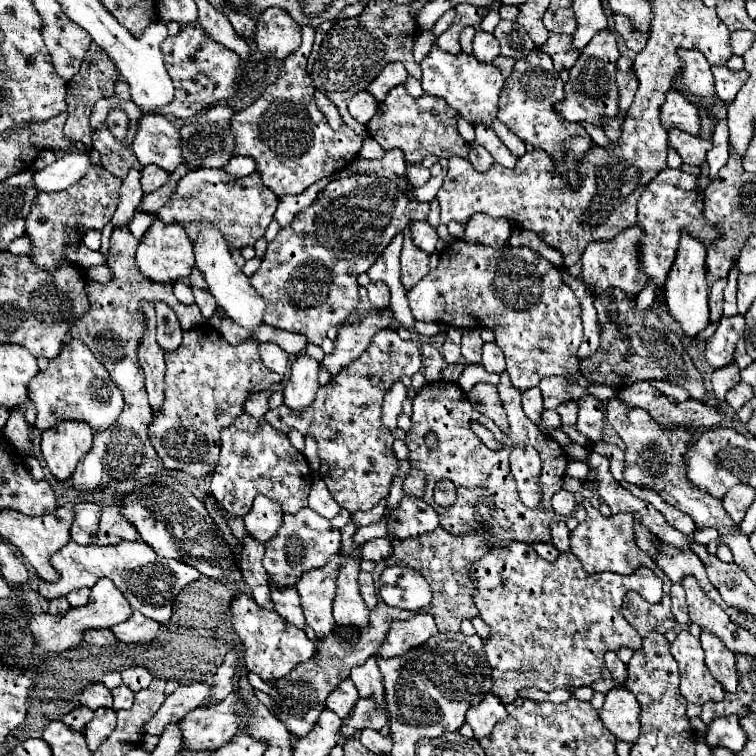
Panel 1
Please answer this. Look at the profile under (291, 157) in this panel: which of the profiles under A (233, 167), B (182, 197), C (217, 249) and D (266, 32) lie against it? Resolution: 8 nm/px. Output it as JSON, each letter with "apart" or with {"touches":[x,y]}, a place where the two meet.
{"A":{"touches":[248,156]},"B":{"touches":[265,184]},"C":"apart","D":{"touches":[299,45]}}

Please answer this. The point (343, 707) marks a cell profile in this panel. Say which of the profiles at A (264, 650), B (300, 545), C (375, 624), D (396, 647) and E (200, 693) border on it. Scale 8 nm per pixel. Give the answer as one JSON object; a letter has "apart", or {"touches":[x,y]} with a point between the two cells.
{"A":"apart","B":"apart","C":{"touches":[333,690]},"D":"apart","E":"apart"}

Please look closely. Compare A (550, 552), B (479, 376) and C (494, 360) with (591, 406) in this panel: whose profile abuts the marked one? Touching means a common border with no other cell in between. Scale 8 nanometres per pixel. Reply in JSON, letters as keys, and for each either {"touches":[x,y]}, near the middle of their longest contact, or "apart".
{"A":"apart","B":"apart","C":"apart"}

